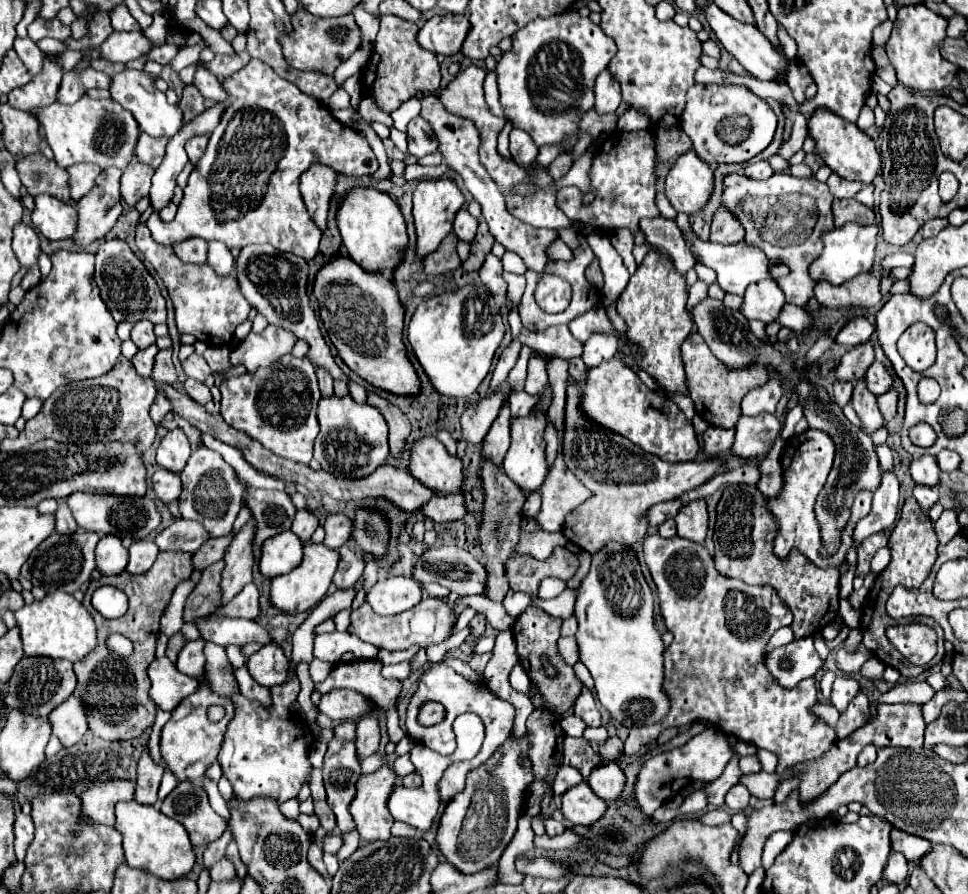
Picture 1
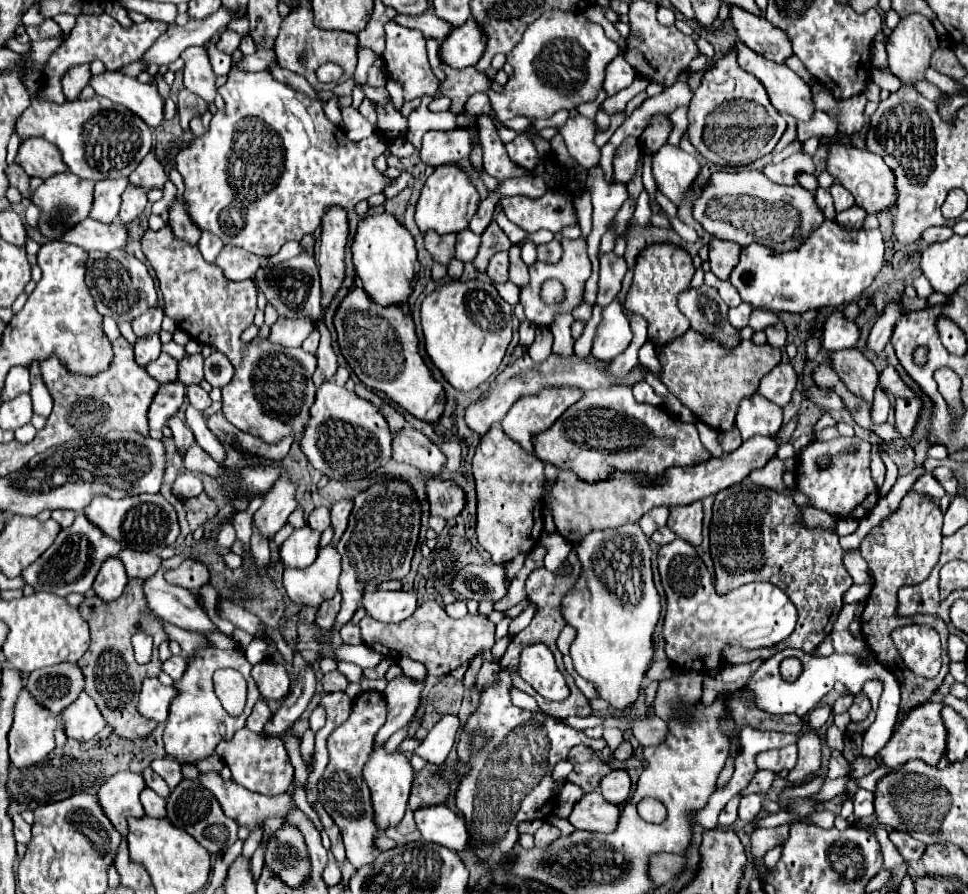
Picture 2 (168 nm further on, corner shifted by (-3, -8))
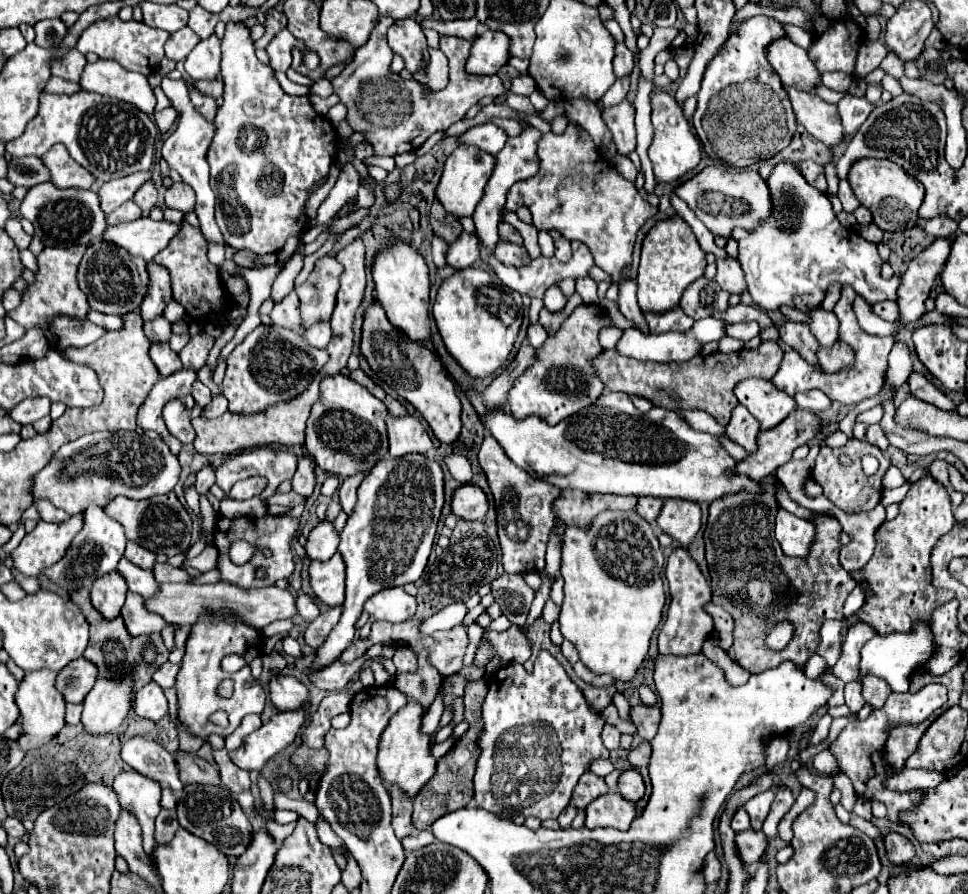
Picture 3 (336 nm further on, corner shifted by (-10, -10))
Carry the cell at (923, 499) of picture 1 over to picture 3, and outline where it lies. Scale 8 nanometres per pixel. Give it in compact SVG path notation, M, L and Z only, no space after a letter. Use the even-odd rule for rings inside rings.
M934 460L934 462L930 464L930 474L932 474L938 482L946 484L946 488L950 488L950 482L948 482L948 462L946 462L946 460Z

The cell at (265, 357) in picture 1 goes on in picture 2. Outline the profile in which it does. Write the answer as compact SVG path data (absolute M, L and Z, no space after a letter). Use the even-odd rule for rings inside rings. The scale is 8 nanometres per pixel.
M279 318L271 326L269 342L279 346L301 346L303 340L313 332L311 322L299 318L299 322L287 322L285 318Z

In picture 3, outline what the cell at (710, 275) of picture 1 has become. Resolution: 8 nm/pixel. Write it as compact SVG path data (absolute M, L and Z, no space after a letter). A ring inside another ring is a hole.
M570 122L560 136L544 134L538 142L536 156L540 160L538 174L516 182L506 192L506 208L518 210L520 206L526 206L532 212L532 224L538 230L556 230L566 240L580 240L586 244L594 264L610 274L610 282L618 286L620 312L648 334L648 324L636 302L636 282L626 280L624 270L632 262L638 230L656 214L656 208L640 198L636 186L614 170L588 132L574 122Z

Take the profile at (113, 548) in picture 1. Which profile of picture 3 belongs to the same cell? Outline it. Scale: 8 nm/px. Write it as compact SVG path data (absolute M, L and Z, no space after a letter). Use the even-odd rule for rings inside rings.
M110 572L110 574L98 578L98 582L92 584L92 588L90 588L92 606L106 620L112 620L120 614L126 592L128 592L128 588L126 588L126 580L122 580L122 574L120 572Z

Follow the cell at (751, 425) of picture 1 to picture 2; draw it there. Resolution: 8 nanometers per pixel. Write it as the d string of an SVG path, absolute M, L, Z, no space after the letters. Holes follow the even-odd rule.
M753 394L739 404L735 426L741 432L743 440L753 436L775 436L783 422L783 410L773 402L767 402L763 396Z

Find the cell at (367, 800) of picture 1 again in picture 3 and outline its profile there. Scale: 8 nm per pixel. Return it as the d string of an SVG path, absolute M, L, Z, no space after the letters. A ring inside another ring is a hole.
M410 700L404 708L400 708L392 718L388 728L382 734L380 750L378 750L378 770L386 786L398 784L408 796L416 796L420 788L434 776L436 772L436 758L430 752L430 734L422 732L422 716L426 708L420 702Z

